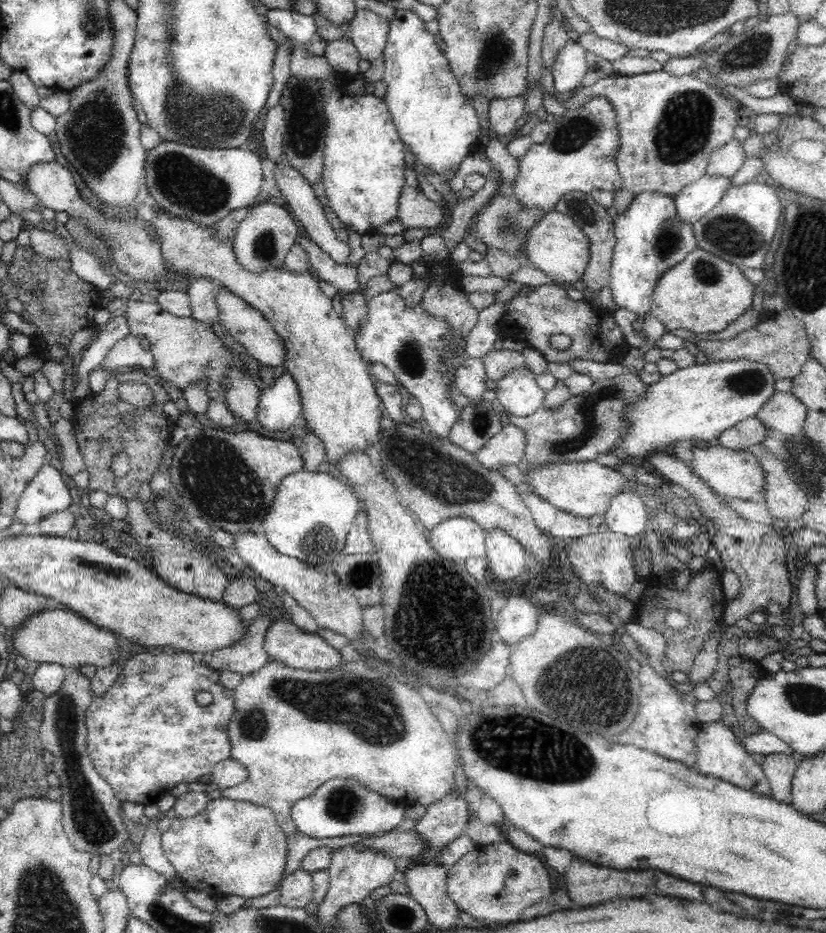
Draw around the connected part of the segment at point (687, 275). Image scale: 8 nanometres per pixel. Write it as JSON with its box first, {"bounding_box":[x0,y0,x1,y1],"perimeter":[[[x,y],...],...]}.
{"bounding_box":[651,246,754,334],"perimeter":[[[696,246],[684,260],[666,269],[658,278],[651,315],[668,331],[683,328],[694,334],[722,332],[752,305],[752,292],[754,285],[742,275],[739,267]]]}

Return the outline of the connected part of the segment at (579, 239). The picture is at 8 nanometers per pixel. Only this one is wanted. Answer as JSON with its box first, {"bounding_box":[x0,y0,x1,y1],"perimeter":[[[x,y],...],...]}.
{"bounding_box":[520,212,588,287],"perimeter":[[[547,212],[526,232],[524,242],[520,244],[522,256],[527,265],[546,272],[549,280],[566,287],[570,282],[580,280],[586,260],[588,260],[588,239],[584,231],[574,221],[561,212]]]}

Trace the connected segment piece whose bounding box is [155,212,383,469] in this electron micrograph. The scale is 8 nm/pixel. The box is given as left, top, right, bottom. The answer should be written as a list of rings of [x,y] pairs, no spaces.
[[[158,212],[158,220],[155,224],[158,234],[162,236],[160,251],[162,251],[162,263],[166,269],[188,274],[190,277],[207,276],[221,282],[227,290],[232,291],[262,313],[282,337],[286,347],[285,368],[290,371],[300,393],[303,427],[322,441],[325,462],[339,469],[339,462],[348,453],[354,451],[365,453],[368,448],[376,447],[382,430],[381,400],[376,395],[372,376],[369,374],[366,362],[362,360],[355,339],[348,332],[342,318],[333,311],[331,300],[324,295],[319,282],[312,277],[312,273],[294,275],[282,266],[263,272],[261,275],[254,275],[245,271],[236,261],[232,251],[232,240],[220,244],[212,237],[212,228],[198,227],[190,223],[190,220],[176,220],[162,212]]]

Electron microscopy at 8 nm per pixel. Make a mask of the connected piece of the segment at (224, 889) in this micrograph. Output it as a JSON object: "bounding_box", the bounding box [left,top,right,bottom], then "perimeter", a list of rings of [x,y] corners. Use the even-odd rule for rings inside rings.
{"bounding_box":[161,798,287,898],"perimeter":[[[218,798],[218,800],[211,800],[205,807],[204,810],[201,810],[198,814],[194,816],[188,816],[186,818],[180,818],[176,816],[170,824],[170,828],[162,831],[161,834],[161,847],[164,851],[164,854],[168,857],[174,869],[176,869],[176,874],[179,878],[182,877],[182,880],[192,886],[194,890],[204,890],[208,892],[210,896],[216,896],[216,894],[235,894],[236,896],[241,896],[242,898],[256,898],[259,896],[264,896],[275,890],[280,886],[280,881],[284,878],[284,868],[286,868],[286,852],[287,849],[287,836],[282,830],[282,827],[278,824],[272,809],[268,807],[258,806],[257,804],[246,803],[246,802],[236,802],[228,798]]]}

